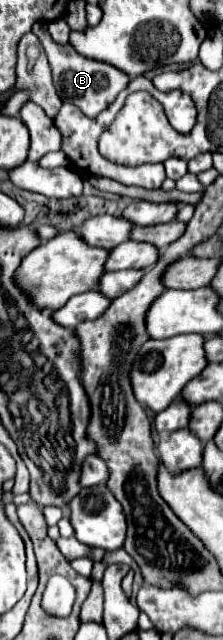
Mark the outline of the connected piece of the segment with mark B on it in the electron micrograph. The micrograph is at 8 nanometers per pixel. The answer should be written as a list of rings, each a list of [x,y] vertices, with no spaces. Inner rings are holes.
[[[35,24],[33,32],[41,40],[43,50],[47,54],[47,60],[51,66],[51,76],[53,76],[53,86],[55,86],[59,98],[63,102],[75,104],[85,116],[97,116],[129,84],[129,76],[125,72],[117,70],[115,66],[109,66],[109,64],[97,62],[97,60],[89,60],[89,58],[77,54],[73,50],[73,46],[69,46],[69,44],[65,44],[65,46],[55,44],[47,32],[47,24]]]

